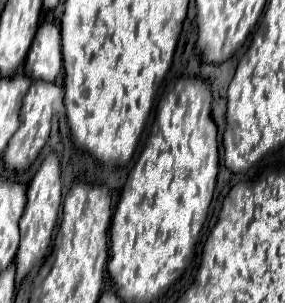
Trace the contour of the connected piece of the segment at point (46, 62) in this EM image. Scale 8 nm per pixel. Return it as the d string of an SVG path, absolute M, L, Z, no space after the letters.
M42 23L36 31L34 43L26 57L26 75L30 79L54 81L62 69L60 27L56 23Z

